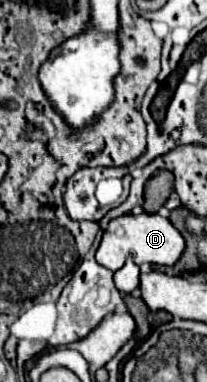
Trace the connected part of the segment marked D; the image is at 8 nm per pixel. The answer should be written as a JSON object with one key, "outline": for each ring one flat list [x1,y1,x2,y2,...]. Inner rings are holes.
{"outline":[[128,214,112,220,102,236,102,242,96,250,96,262,108,270,120,270,128,258,134,258,134,262,140,264,162,264,162,266,174,266,178,258,184,252,184,238,182,234,170,224,168,218,160,214,146,214,140,216]]}

